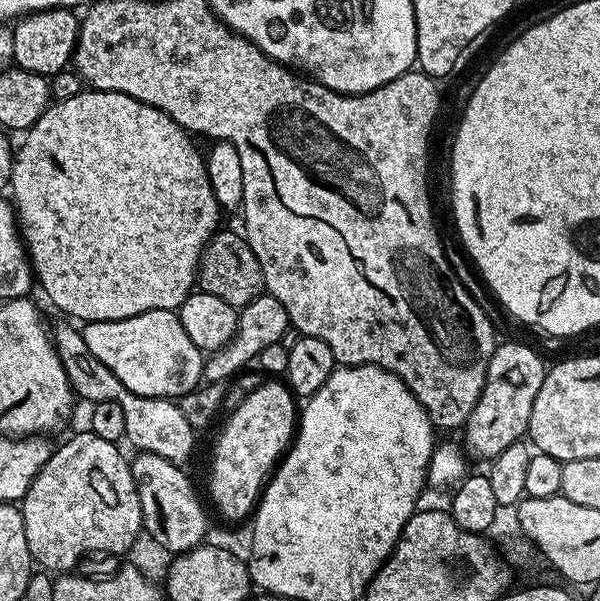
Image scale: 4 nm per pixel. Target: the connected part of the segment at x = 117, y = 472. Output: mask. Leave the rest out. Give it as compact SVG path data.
M91 432L76 434L69 442L64 442L61 446L57 445L53 449L50 460L46 460L42 472L38 472L38 476L34 476L34 484L30 484L30 488L22 500L20 511L24 517L24 527L26 528L26 544L32 553L32 561L37 567L48 572L72 572L77 569L76 565L87 554L92 554L95 550L105 550L108 554L120 554L120 556L127 555L136 538L141 535L144 529L144 521L142 520L142 504L138 504L138 488L134 484L131 465L127 457L124 459L124 454L120 449L121 447L117 443L102 440L102 436L97 434Z

